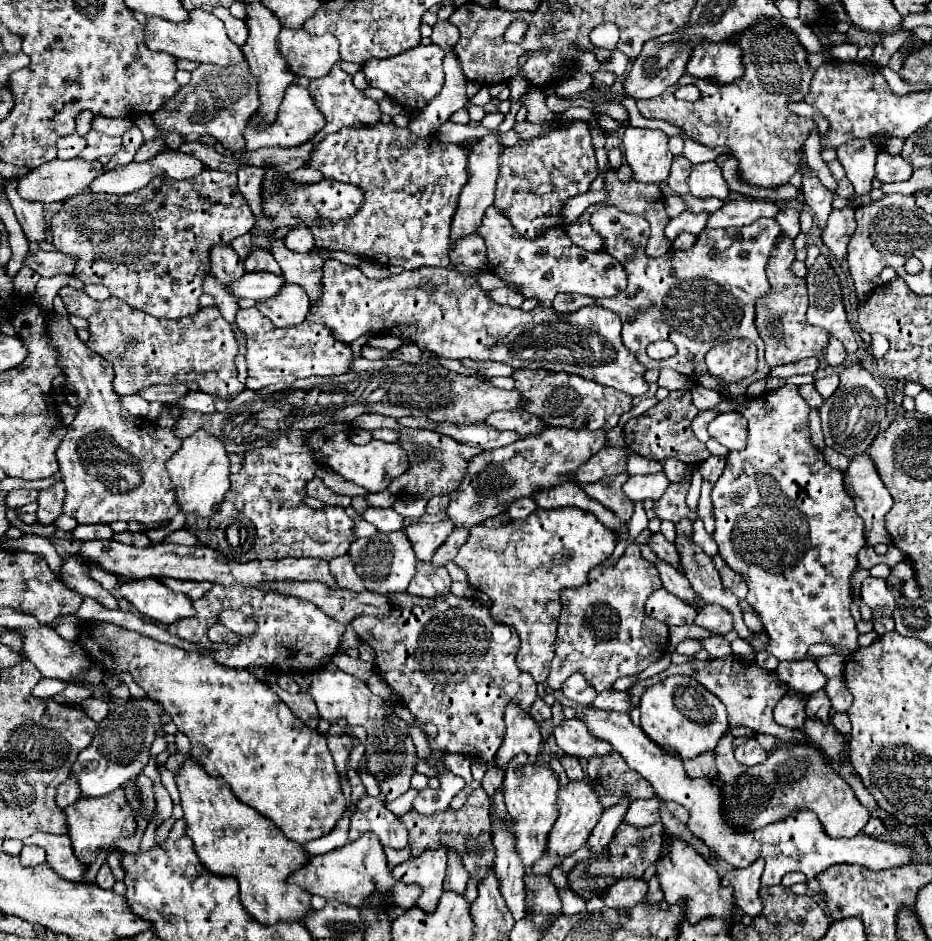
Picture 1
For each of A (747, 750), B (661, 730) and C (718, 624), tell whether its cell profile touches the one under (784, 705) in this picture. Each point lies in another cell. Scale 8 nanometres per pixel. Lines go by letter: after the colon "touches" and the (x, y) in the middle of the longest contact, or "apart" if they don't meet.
A: apart
B: apart
C: apart

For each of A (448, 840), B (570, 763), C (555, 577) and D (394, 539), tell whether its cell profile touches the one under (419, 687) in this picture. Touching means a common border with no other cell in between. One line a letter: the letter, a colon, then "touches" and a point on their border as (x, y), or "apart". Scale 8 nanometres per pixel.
A: touches (429, 814)
B: apart
C: touches (518, 645)
D: touches (396, 592)

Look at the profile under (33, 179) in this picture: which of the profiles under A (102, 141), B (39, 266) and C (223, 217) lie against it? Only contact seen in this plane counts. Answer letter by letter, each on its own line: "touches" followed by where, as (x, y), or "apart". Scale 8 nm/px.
A: touches (87, 159)
B: apart
C: touches (75, 193)

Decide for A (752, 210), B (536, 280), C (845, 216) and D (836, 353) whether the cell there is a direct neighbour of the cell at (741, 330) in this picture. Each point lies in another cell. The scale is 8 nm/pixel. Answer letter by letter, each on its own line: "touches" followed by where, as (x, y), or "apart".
A: touches (741, 226)
B: touches (600, 297)
C: apart
D: apart

